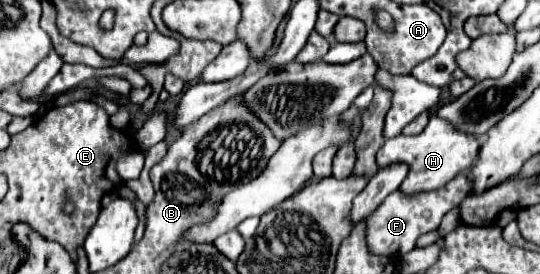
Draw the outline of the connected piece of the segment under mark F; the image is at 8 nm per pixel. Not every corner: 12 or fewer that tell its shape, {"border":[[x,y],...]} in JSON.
{"border":[[461,172],[441,190],[401,198],[367,218],[371,254],[399,258],[467,194]]}

